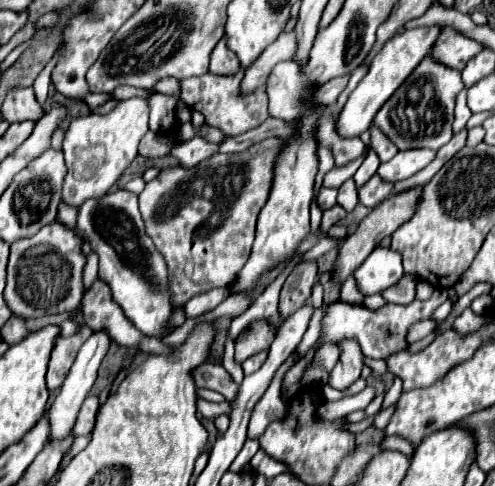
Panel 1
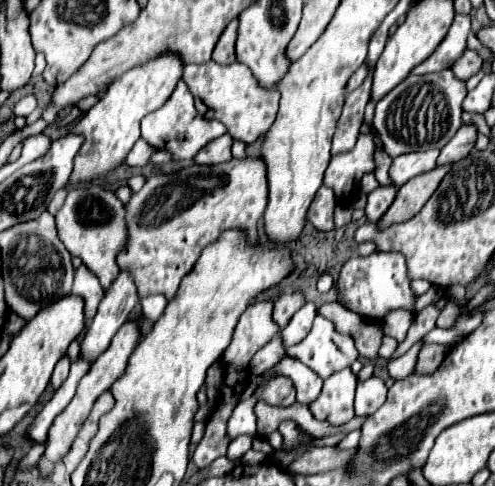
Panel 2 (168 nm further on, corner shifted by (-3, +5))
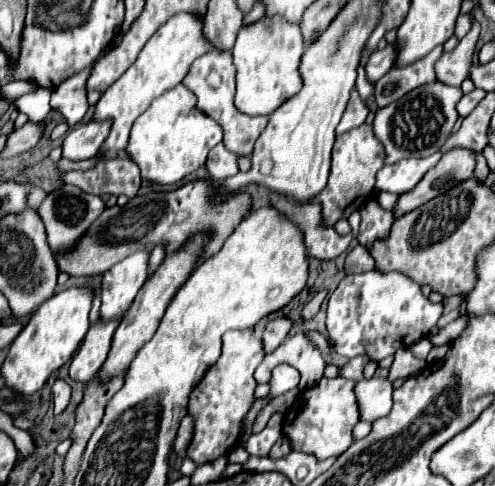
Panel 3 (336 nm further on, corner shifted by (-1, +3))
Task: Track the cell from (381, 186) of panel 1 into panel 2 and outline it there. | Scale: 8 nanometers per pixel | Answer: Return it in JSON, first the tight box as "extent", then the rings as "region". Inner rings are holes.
{"extent":[365,185,397,221],"region":[[[379,185],[377,189],[373,189],[369,195],[367,195],[367,207],[365,207],[365,215],[371,219],[371,221],[379,221],[381,215],[389,209],[389,205],[393,203],[395,199],[395,193],[397,193],[397,187],[395,185]]]}

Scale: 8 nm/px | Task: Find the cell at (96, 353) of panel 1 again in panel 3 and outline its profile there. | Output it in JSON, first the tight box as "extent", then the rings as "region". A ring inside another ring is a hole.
{"extent":[101,251,151,319],"region":[[[137,251],[117,263],[117,267],[111,267],[103,275],[101,285],[101,317],[103,319],[115,319],[121,317],[129,305],[133,303],[135,295],[139,293],[139,287],[149,277],[149,255],[151,251]]]}

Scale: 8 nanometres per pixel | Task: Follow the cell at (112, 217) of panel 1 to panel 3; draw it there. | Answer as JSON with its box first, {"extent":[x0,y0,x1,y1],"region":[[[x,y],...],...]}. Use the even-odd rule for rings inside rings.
{"extent":[37,185,105,253],"region":[[[61,185],[61,187],[53,189],[37,209],[37,213],[45,225],[47,243],[51,247],[51,251],[57,253],[57,251],[65,251],[65,247],[71,247],[81,237],[81,233],[85,233],[87,227],[97,219],[97,215],[101,215],[103,209],[105,209],[105,203],[101,197],[83,193],[79,187]]]}

